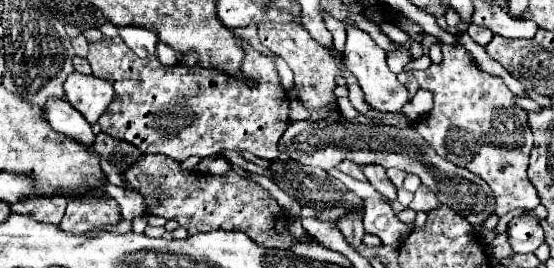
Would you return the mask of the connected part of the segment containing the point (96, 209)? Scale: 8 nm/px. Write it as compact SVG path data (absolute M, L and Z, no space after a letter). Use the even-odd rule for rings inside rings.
M86 196L86 198L68 200L58 228L74 234L86 234L94 228L112 226L120 220L122 216L116 200L108 196L106 200L102 200L102 196Z

